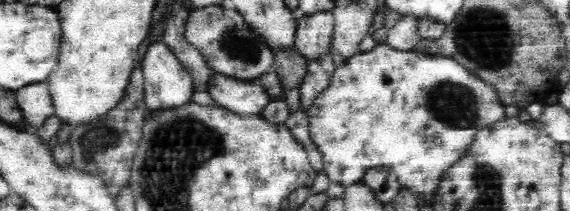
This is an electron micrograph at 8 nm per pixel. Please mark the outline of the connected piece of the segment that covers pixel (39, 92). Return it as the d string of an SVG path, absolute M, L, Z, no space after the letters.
M45 83L24 86L16 91L20 122L27 129L41 128L49 116L55 115L55 105Z

